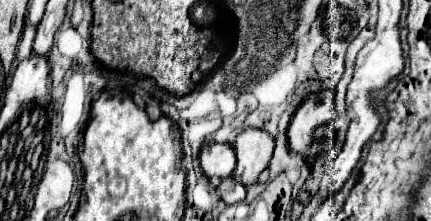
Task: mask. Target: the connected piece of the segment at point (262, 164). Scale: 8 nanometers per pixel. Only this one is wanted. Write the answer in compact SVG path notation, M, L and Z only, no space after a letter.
M246 129L234 141L234 153L238 157L238 165L232 177L250 187L258 181L258 175L268 167L274 151L274 139L262 129Z

